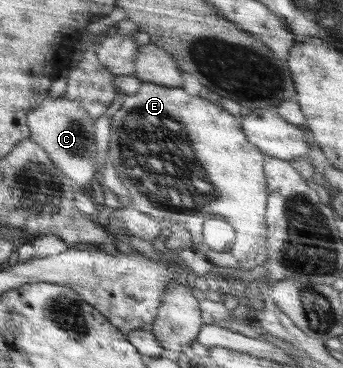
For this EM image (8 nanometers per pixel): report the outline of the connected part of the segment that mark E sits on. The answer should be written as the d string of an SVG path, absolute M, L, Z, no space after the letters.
M143 82L139 91L134 95L127 95L121 103L121 108L112 115L111 135L109 136L108 159L111 160L121 183L128 189L132 207L150 215L155 221L167 219L171 223L191 223L185 229L191 235L201 235L201 223L204 221L179 221L175 213L163 213L155 207L161 205L169 211L201 211L205 205L205 213L212 216L223 215L229 219L236 233L232 246L225 251L212 250L204 243L204 237L191 237L192 248L204 253L213 263L249 271L257 265L267 261L267 224L265 221L267 196L264 163L267 156L259 151L243 133L241 117L233 117L231 113L223 111L221 105L211 103L199 96L189 95L181 87L169 87L156 83Z

